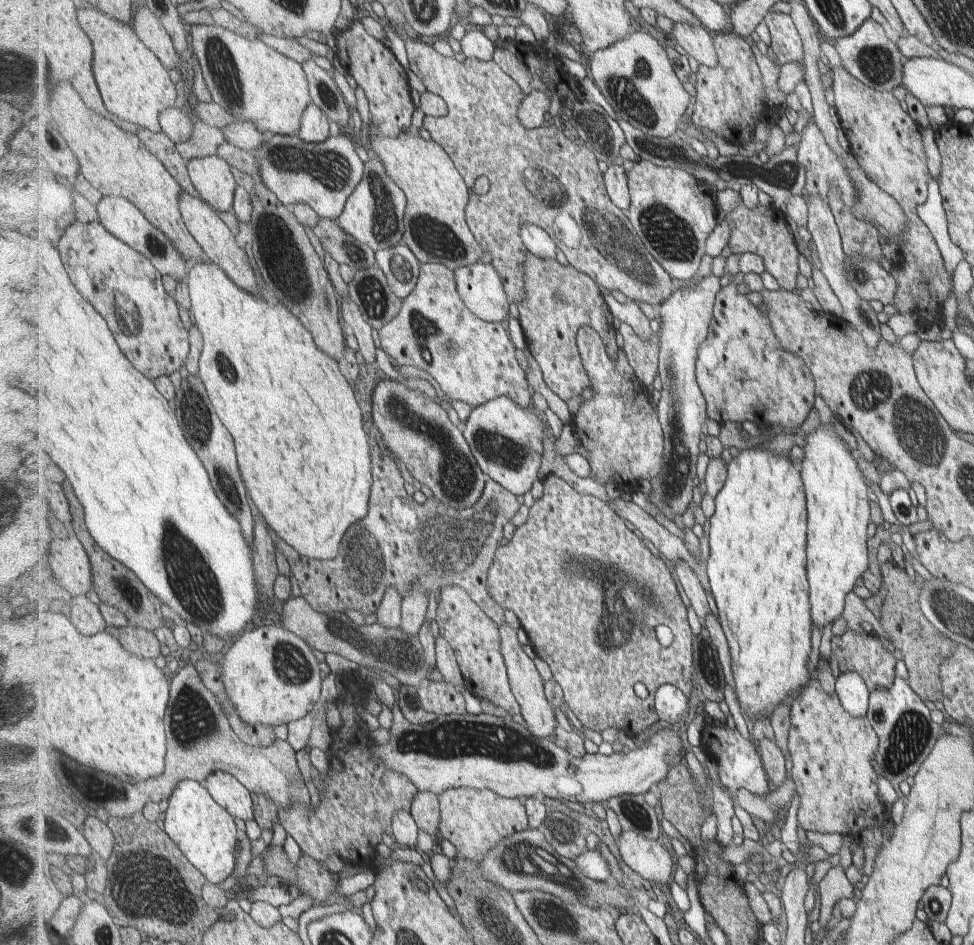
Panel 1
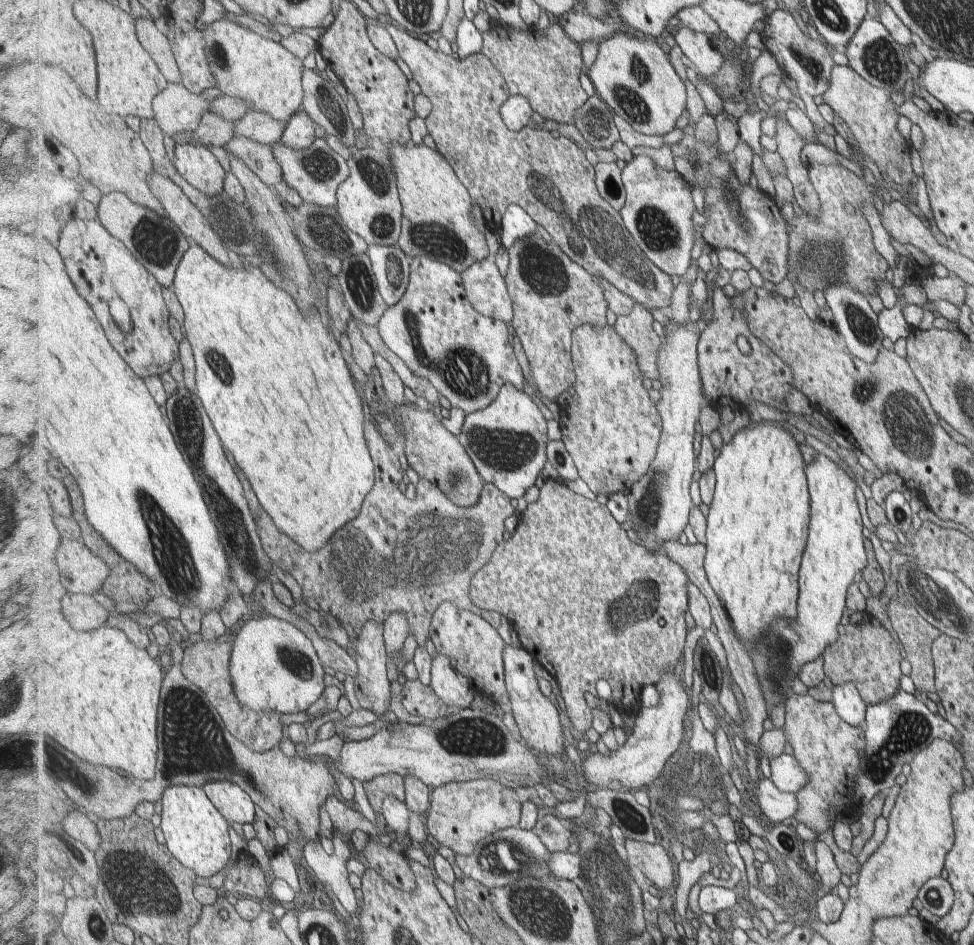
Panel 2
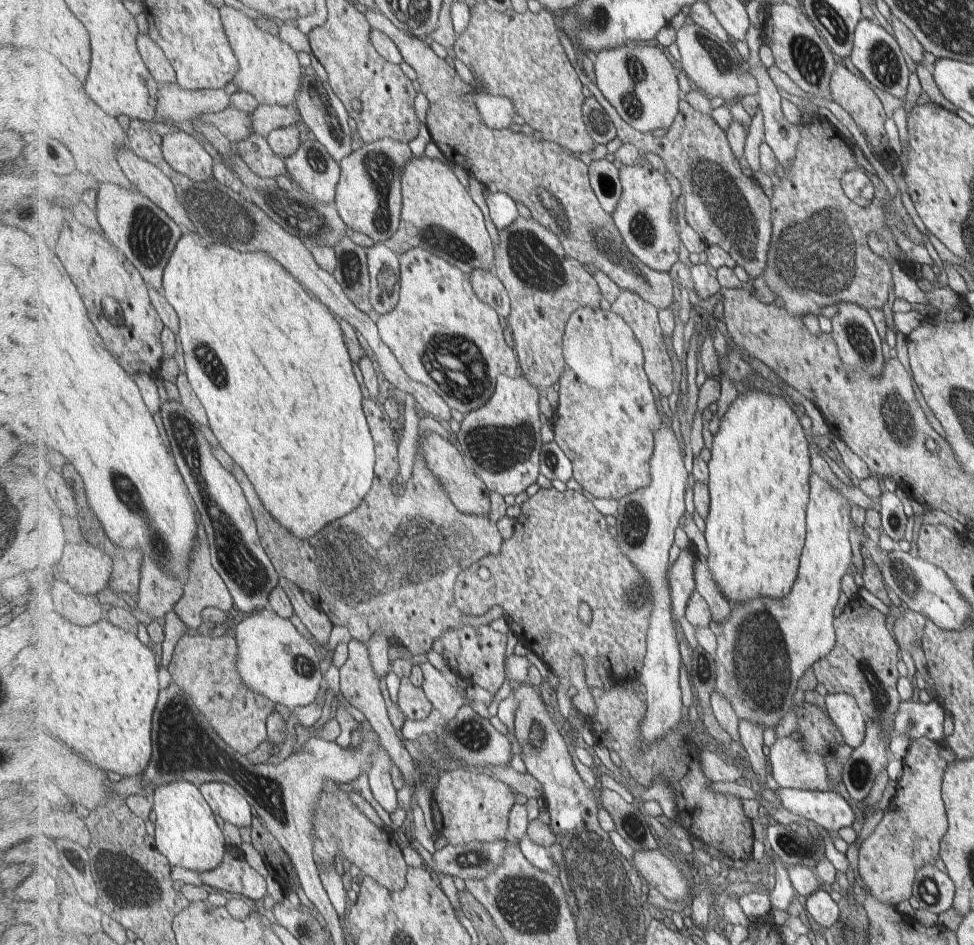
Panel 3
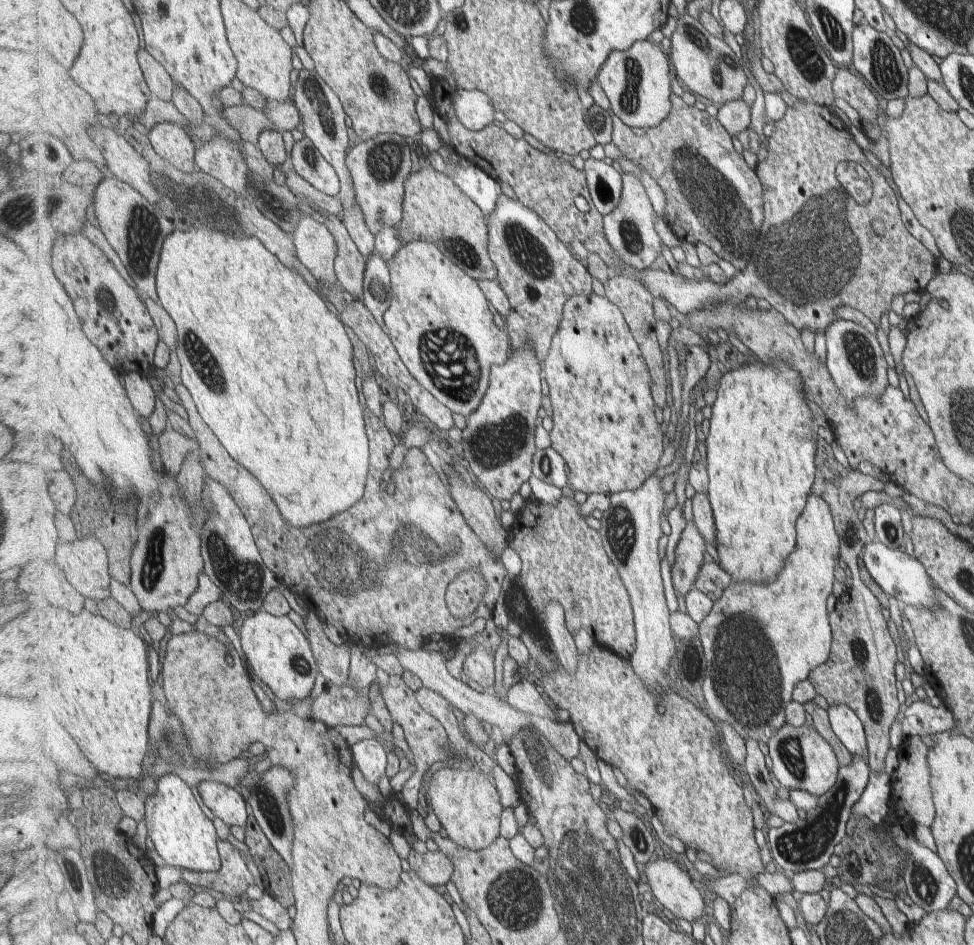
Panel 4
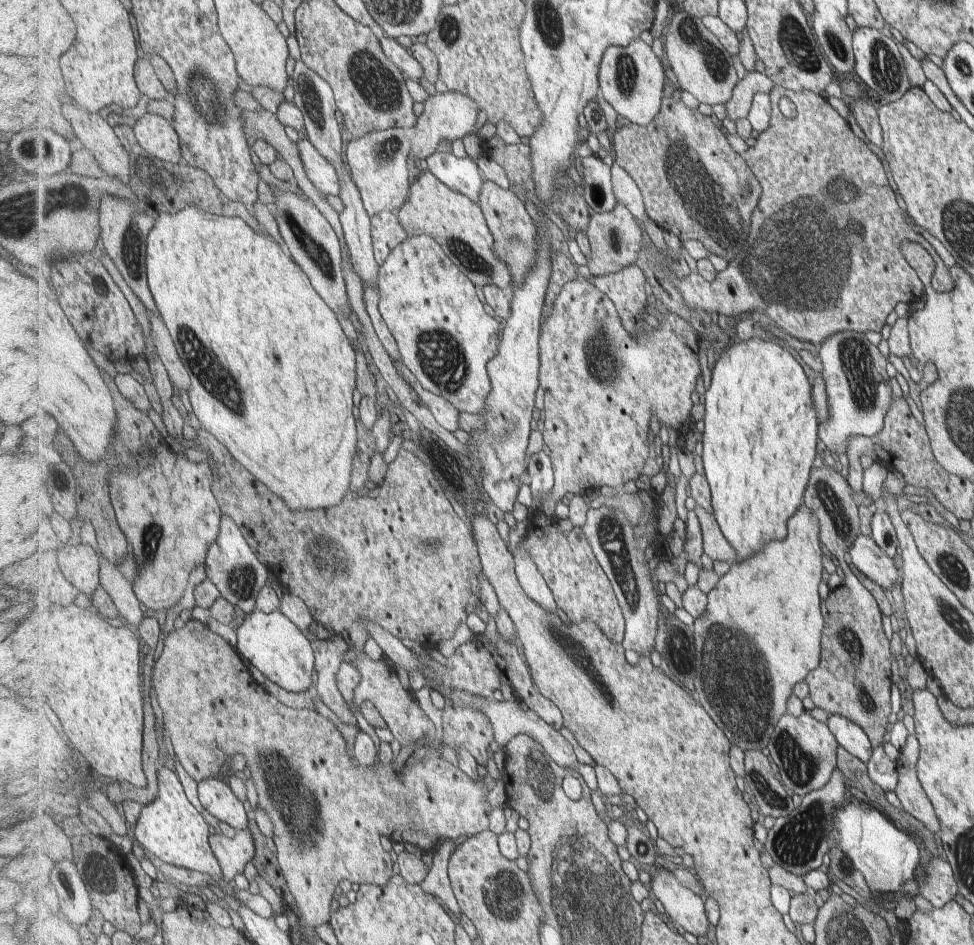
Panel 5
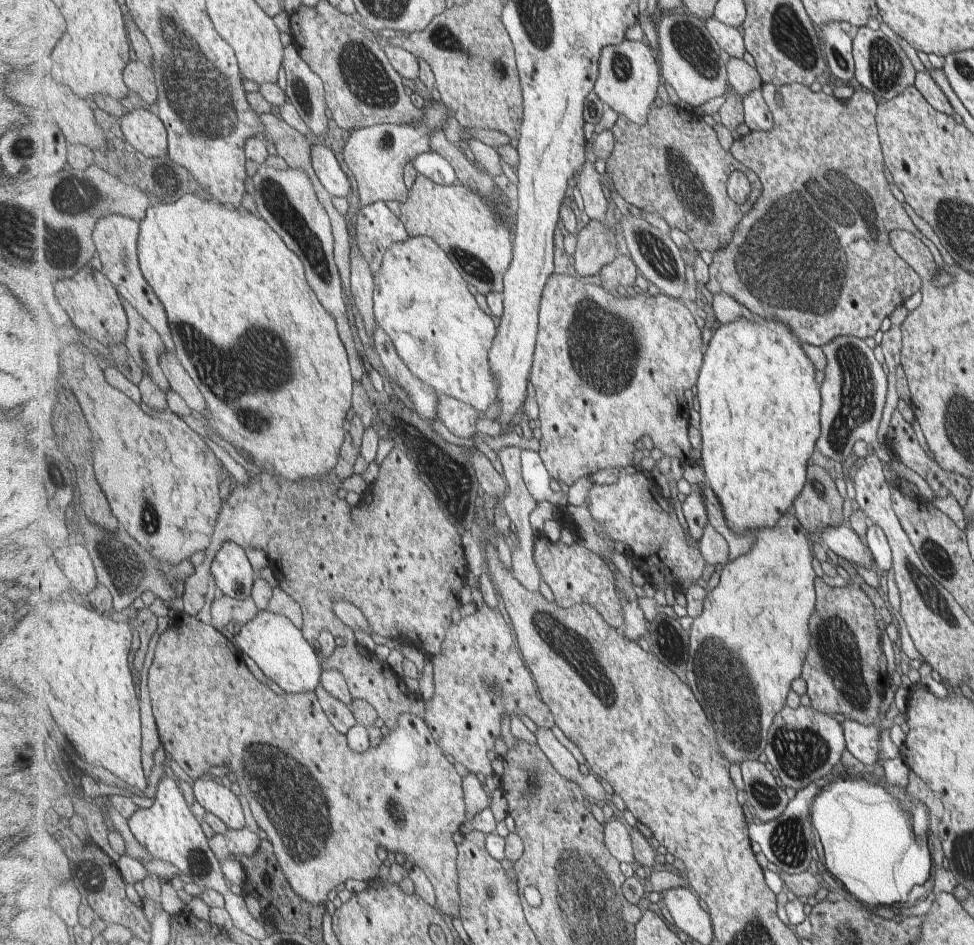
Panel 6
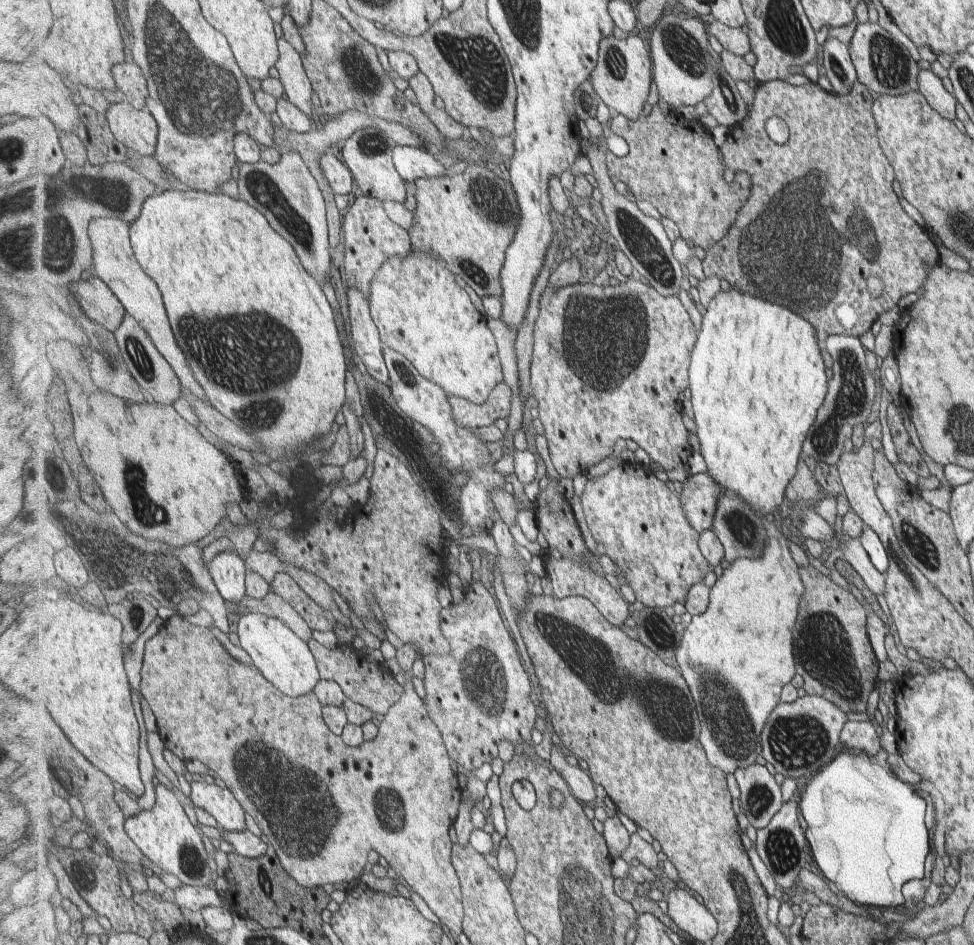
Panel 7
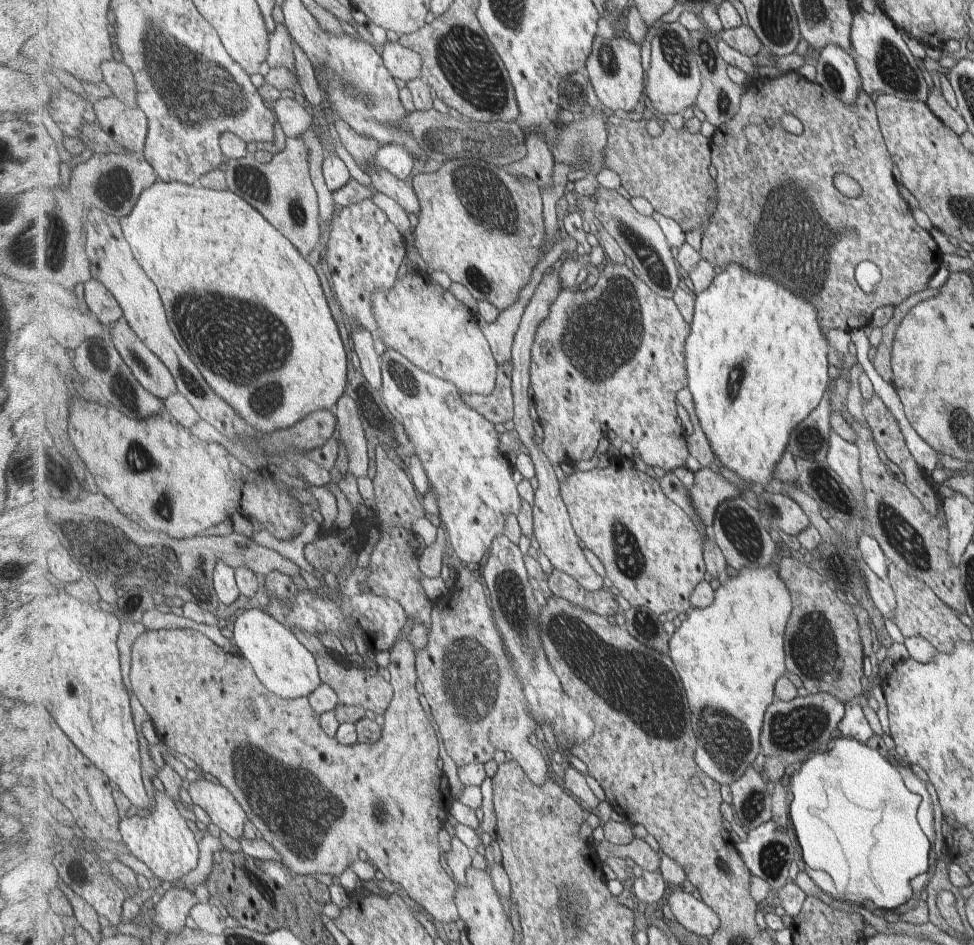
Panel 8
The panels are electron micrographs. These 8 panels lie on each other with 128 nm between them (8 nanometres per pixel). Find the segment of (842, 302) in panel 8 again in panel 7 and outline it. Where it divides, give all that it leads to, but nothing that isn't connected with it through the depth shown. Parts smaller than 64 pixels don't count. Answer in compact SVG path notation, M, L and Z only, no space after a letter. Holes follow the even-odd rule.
M782 80L759 83L756 87L755 106L748 112L745 120L729 130L726 139L721 144L723 158L726 159L726 167L723 171L725 180L733 180L733 172L737 170L746 171L753 176L754 191L747 204L738 213L735 224L731 227L729 234L720 242L717 248L706 250L703 260L704 271L707 276L716 276L719 280L725 280L731 287L739 292L757 296L757 298L769 299L769 302L783 305L803 315L813 326L818 334L818 339L823 344L830 336L849 335L860 338L867 330L873 328L873 322L877 320L887 309L893 308L901 296L909 292L918 292L926 282L929 268L937 262L937 250L929 242L929 238L923 234L923 230L903 212L899 206L897 196L893 194L891 182L893 182L893 167L886 155L881 154L879 143L878 124L874 117L874 99L876 95L869 90L861 81L855 82L851 92L845 95L837 95L835 92L827 92L817 85L809 82L803 86L795 86ZM772 116L783 120L789 128L789 142L779 145L771 140L771 134L767 134L765 124ZM875 276L883 279L883 288L878 296L873 296L867 288L867 278Z

